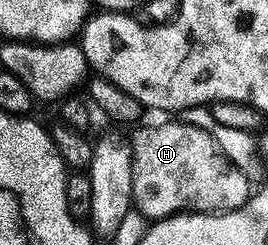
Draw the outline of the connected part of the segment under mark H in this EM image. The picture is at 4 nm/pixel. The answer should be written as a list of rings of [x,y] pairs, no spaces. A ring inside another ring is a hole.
[[[181,122],[160,124],[157,128],[150,129],[145,136],[138,137],[132,144],[132,202],[135,209],[145,218],[151,217],[151,204],[153,204],[156,207],[152,212],[153,221],[190,212],[209,214],[235,212],[247,203],[250,195],[248,180],[244,176],[246,176],[245,169],[232,164],[217,148],[215,141],[193,125]]]

